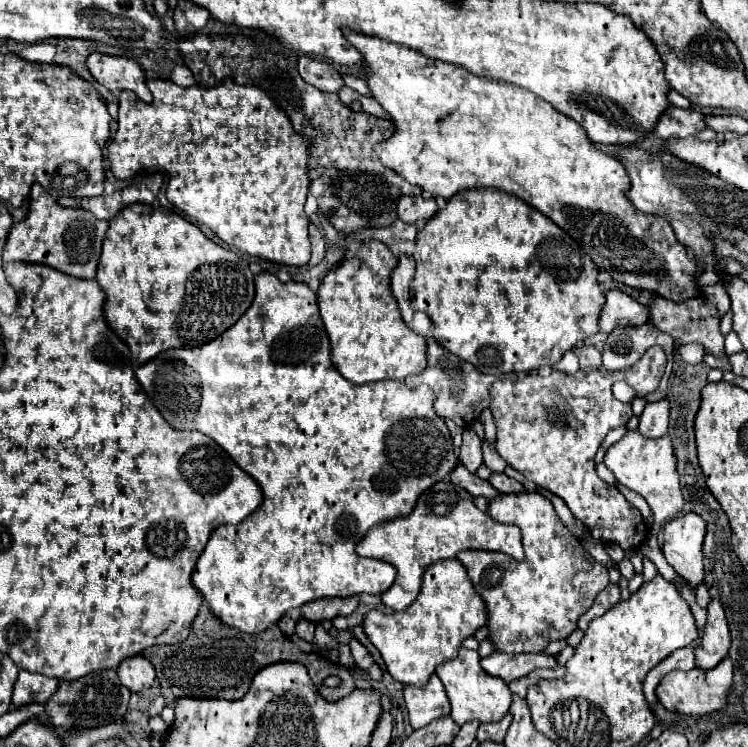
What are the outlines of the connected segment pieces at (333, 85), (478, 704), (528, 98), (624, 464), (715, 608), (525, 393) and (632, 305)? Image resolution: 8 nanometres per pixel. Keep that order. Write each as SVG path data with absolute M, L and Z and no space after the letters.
M302 55L298 59L298 71L300 71L300 75L302 75L302 79L306 83L310 83L310 85L314 85L314 87L318 87L322 91L338 93L340 87L344 85L340 73L332 65L324 63L320 59L312 59L312 57Z
M460 647L458 657L454 661L446 661L440 667L436 667L436 675L440 677L440 681L442 681L444 689L446 689L446 695L450 699L450 705L452 705L450 717L458 725L464 725L466 721L480 721L480 723L500 721L510 709L512 695L510 695L506 683L502 679L498 679L498 677L490 677L480 667L478 651L470 651L470 649Z
M348 27L342 31L348 43L362 53L366 61L364 75L368 89L390 115L394 125L394 135L386 139L386 143L376 145L376 157L382 165L394 169L400 177L422 187L432 197L450 199L472 187L492 187L514 195L544 213L560 229L574 237L592 261L602 271L608 271L614 281L628 287L654 291L676 303L696 297L694 275L700 273L698 263L688 257L686 247L674 237L672 227L664 219L658 219L658 235L652 235L656 217L636 211L628 201L626 191L630 183L622 163L616 157L598 151L576 121L560 115L550 103L544 103L540 97L524 91L522 87L476 77L462 67L424 57L408 47L378 37L368 37Z
M628 431L618 443L608 447L604 465L614 473L614 477L624 487L628 487L630 491L634 491L646 499L646 503L650 505L650 509L654 513L654 524L650 537L654 535L656 543L658 543L657 534L660 528L668 519L674 519L684 505L680 481L678 481L678 473L676 473L676 457L672 451L670 437L664 435L658 439L646 439L638 431Z
M718 599L708 603L708 623L704 627L704 635L700 647L696 647L696 667L712 669L716 667L730 649L730 631L726 623L724 609Z
M650 347L644 353L644 359L640 359L636 365L624 371L606 371L604 367L600 367L600 369L582 369L576 375L566 375L562 371L550 369L546 373L522 377L518 381L496 381L490 389L492 395L490 411L494 415L498 429L494 447L498 455L510 467L520 471L528 481L562 497L570 507L570 511L574 513L574 517L580 519L588 529L602 531L600 535L606 535L608 539L612 539L612 543L618 543L622 549L638 549L648 537L648 527L642 523L640 511L632 503L628 503L616 487L606 485L596 475L594 455L600 449L600 443L604 441L608 431L626 425L628 419L632 417L630 403L618 401L612 395L612 385L616 381L624 381L636 391L636 397L646 397L658 387L664 375L664 367L666 367L666 355L662 347Z
M620 289L606 291L606 303L600 315L600 331L610 333L614 327L632 325L640 327L648 321L648 309Z

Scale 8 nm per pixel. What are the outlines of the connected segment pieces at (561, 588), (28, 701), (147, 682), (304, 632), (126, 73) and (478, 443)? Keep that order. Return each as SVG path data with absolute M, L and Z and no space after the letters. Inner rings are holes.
M522 491L512 495L498 495L490 501L488 515L499 523L520 527L522 545L526 551L524 561L516 561L506 553L480 553L480 551L464 551L456 557L466 567L476 593L486 603L486 611L488 611L486 627L494 651L532 653L532 651L542 651L552 641L566 639L576 629L578 617L592 607L596 595L610 583L608 569L602 563L588 559L580 541L560 523L550 499L546 499L540 493Z
M20 669L18 681L14 683L12 703L18 707L32 705L32 703L44 705L48 697L52 695L52 691L58 689L58 683L60 681L54 677L44 677L44 675L36 675L36 673Z
M134 655L134 657L128 657L124 659L118 669L118 679L124 687L128 687L132 693L140 693L144 689L150 689L152 683L154 683L154 667L148 659L144 659L142 655Z
M300 619L300 621L296 623L296 635L302 637L304 641L312 641L314 629L316 629L316 625L314 625L312 621L308 621L308 619Z
M92 53L88 57L88 69L92 77L110 91L134 91L142 101L150 103L152 95L146 87L142 67L128 57L114 57L104 53Z
M472 429L464 431L464 441L462 441L458 459L472 473L476 473L476 469L483 464L482 440L478 437L476 431L472 431Z

